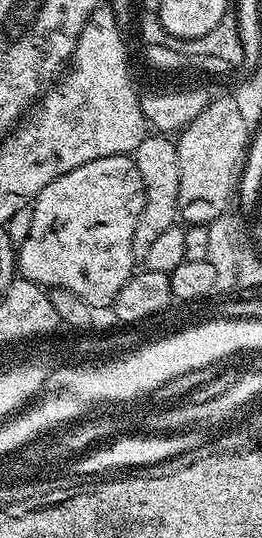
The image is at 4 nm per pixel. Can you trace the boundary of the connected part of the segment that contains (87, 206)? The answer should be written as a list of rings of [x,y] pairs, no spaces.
[[[111,155],[86,161],[78,169],[59,175],[46,189],[42,189],[31,204],[34,225],[30,225],[30,237],[18,244],[18,271],[31,283],[38,283],[45,289],[61,287],[86,301],[89,308],[107,308],[116,300],[116,294],[134,274],[132,246],[134,225],[144,204],[144,182],[132,155]]]

